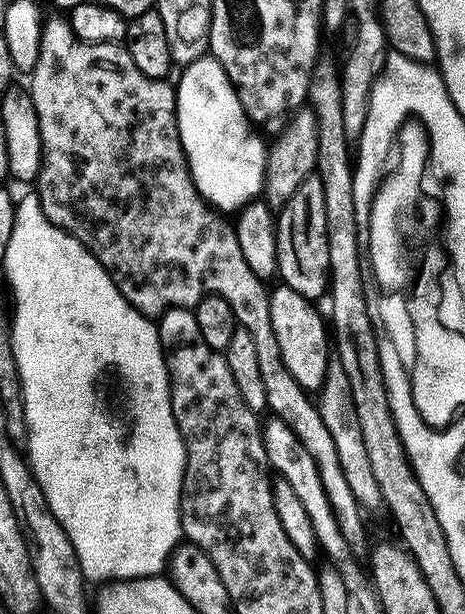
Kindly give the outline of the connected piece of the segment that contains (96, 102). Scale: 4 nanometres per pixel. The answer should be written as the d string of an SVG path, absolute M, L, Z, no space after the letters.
M59 16L53 17L52 20L50 17L43 25L37 66L34 72L30 73L29 80L31 80L31 85L29 85L31 101L37 110L39 133L43 143L43 167L39 170L37 195L39 205L43 207L43 213L47 215L49 222L56 224L58 228L64 228L70 236L75 236L80 240L87 250L94 254L99 265L111 275L111 281L115 283L117 290L125 297L128 304L132 304L138 312L148 318L158 317L169 307L194 309L200 298L208 294L225 298L225 302L233 306L236 321L245 330L249 330L249 334L253 334L253 342L257 342L257 367L261 370L261 382L265 385L265 398L270 415L283 422L300 439L302 446L309 450L310 457L319 468L321 484L335 513L335 520L339 524L341 534L352 546L365 543L367 532L363 529L363 516L359 513L361 505L359 499L353 494L353 490L349 490L349 482L345 482L345 470L341 470L341 458L337 458L337 446L333 446L333 434L329 434L329 426L325 426L321 418L318 403L312 399L306 388L299 385L297 378L289 374L289 366L285 366L285 358L281 358L281 346L277 346L277 338L273 334L273 322L269 318L271 297L268 285L259 280L257 274L253 274L253 270L249 270L249 262L245 262L245 254L241 254L241 246L237 242L234 229L229 224L222 224L218 220L220 217L209 209L207 202L199 195L195 183L191 180L191 172L187 169L187 156L184 155L179 141L179 127L175 125L175 88L167 85L166 79L154 80L141 74L141 70L137 70L137 62L133 62L133 58L122 43L88 44L86 40L77 40L70 23L64 17L62 20Z

